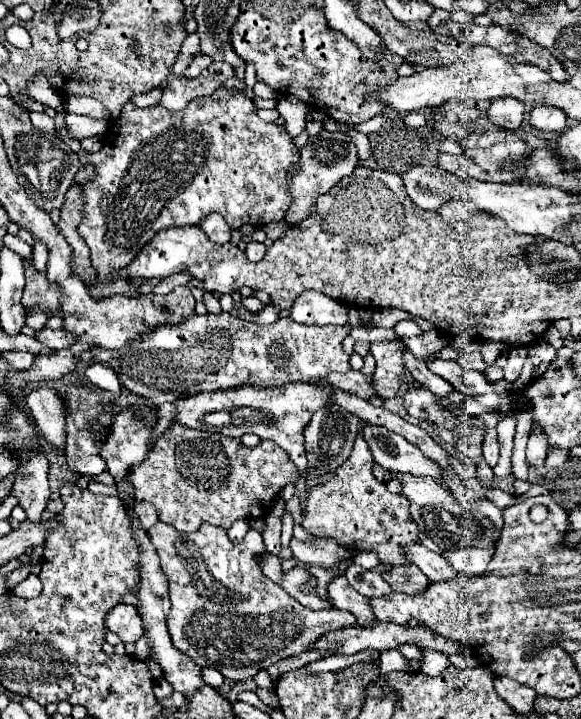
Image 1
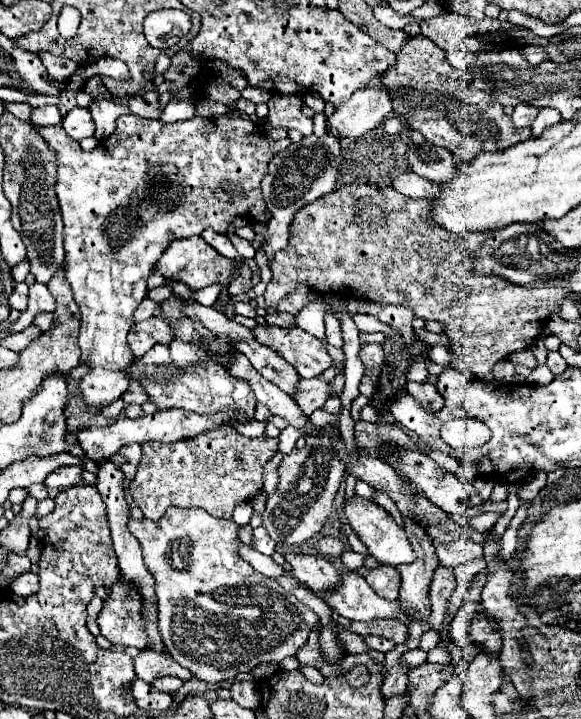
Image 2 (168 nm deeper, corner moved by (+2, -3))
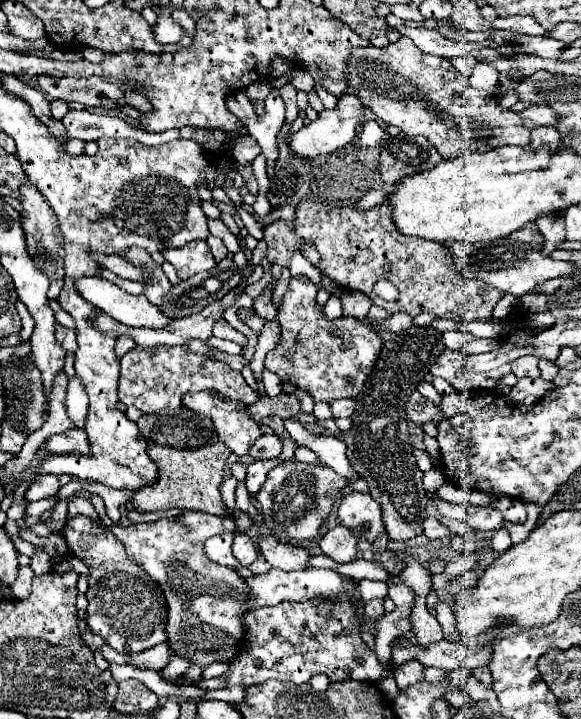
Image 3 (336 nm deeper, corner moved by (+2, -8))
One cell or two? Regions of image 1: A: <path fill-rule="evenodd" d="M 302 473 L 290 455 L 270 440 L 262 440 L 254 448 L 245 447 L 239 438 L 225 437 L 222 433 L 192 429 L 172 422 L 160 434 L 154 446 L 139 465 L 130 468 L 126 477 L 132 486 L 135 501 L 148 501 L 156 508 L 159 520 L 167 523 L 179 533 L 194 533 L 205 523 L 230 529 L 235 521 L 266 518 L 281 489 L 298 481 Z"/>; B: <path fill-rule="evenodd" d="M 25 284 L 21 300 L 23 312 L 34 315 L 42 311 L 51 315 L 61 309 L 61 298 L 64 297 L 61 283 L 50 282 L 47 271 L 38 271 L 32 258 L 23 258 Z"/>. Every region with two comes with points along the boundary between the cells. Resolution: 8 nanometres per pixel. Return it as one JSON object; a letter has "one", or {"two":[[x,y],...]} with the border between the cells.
{"A":"one","B":"one"}

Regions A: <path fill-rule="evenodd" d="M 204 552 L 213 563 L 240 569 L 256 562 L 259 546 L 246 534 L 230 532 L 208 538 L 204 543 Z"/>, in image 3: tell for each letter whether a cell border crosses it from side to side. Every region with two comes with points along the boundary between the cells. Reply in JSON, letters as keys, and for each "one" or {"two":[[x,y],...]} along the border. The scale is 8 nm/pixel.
{"A":{"two":[[235,533],[232,539],[231,551],[241,565]]}}

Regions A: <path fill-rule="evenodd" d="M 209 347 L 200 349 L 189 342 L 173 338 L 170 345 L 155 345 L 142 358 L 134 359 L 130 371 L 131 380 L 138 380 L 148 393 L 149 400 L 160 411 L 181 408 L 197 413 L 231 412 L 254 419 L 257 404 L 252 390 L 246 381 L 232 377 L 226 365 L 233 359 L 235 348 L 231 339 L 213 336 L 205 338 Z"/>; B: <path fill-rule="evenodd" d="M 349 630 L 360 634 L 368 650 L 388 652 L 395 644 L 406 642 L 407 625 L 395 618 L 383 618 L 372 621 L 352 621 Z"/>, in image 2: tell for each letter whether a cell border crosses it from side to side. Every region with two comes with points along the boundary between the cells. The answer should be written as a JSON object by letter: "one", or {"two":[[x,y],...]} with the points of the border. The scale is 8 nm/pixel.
{"A":"one","B":{"two":[[362,636],[367,633],[374,633],[391,639],[395,643]]}}

